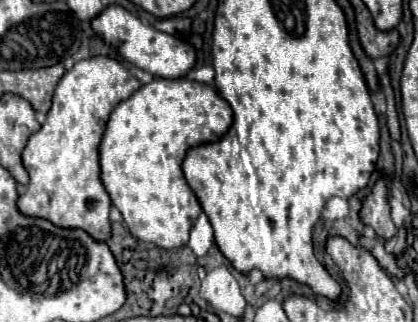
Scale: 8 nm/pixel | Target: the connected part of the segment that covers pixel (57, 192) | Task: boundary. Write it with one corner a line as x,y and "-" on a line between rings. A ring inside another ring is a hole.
107,57
83,59
63,75
45,123
23,149
23,165
29,173
27,191
17,199
23,215
47,219
63,229
83,229
95,241
111,237
111,199
99,177
99,143
111,111
139,87
127,67

